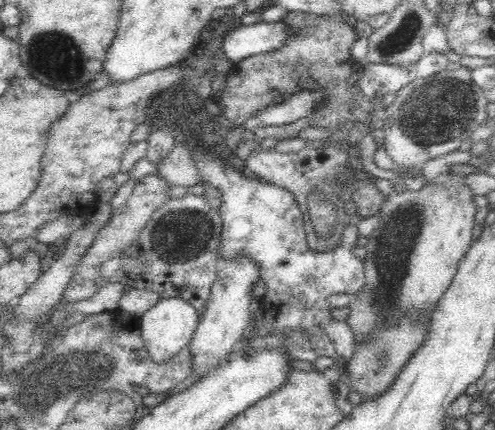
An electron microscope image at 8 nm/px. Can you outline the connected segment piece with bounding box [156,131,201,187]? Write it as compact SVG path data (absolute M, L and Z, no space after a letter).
M175 131L175 145L160 162L156 162L156 172L172 184L172 186L193 186L201 182L201 174L197 165L192 161L189 147L184 146L182 136L177 138Z

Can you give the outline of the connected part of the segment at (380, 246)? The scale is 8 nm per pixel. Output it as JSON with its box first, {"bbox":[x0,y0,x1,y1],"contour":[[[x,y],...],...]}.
{"bbox":[344,168,479,347],"contour":[[[463,168],[448,170],[429,185],[422,185],[419,190],[412,191],[411,189],[407,189],[402,193],[392,192],[389,198],[384,201],[381,208],[379,225],[371,234],[367,245],[364,247],[367,251],[367,255],[365,259],[363,259],[363,263],[365,264],[365,284],[364,287],[352,297],[352,302],[349,306],[350,314],[348,314],[348,318],[346,318],[344,322],[353,333],[356,347],[360,346],[359,344],[364,342],[368,337],[374,337],[374,334],[376,334],[378,330],[384,330],[384,328],[394,326],[394,324],[400,326],[402,320],[410,320],[413,322],[413,326],[420,326],[420,322],[426,320],[426,316],[431,314],[448,288],[450,288],[450,284],[452,284],[452,279],[457,273],[460,261],[463,259],[463,256],[466,254],[466,251],[470,248],[471,242],[473,241],[472,229],[474,228],[474,216],[479,214],[477,212],[478,207],[476,207],[476,204],[472,201],[474,200],[474,193],[472,193],[470,189],[466,189],[466,185],[462,183],[463,170]]]}

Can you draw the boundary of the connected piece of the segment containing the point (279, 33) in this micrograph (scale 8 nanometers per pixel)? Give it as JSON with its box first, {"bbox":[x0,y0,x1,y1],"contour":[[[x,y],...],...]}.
{"bbox":[219,20,288,64],"contour":[[[280,20],[268,24],[258,22],[238,25],[234,30],[224,34],[219,47],[224,53],[224,58],[234,64],[252,54],[272,52],[284,46],[288,36],[288,25]]]}

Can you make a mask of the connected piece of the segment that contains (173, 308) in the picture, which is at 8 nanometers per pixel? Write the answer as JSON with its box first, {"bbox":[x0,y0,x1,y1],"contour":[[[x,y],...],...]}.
{"bbox":[140,298,200,364],"contour":[[[162,298],[141,316],[140,329],[144,349],[155,364],[168,364],[191,342],[200,314],[186,300]]]}

